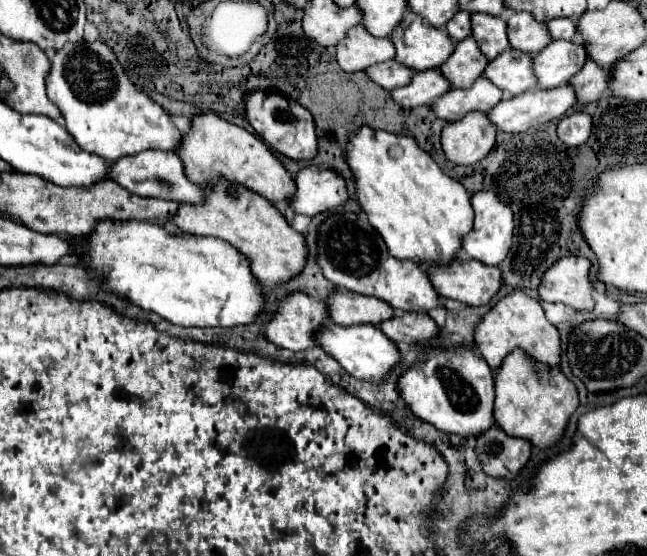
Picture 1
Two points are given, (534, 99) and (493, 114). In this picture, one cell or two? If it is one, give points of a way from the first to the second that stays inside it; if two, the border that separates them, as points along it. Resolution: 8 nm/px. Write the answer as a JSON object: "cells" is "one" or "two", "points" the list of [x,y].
{"cells":"one","points":[[513,105]]}

